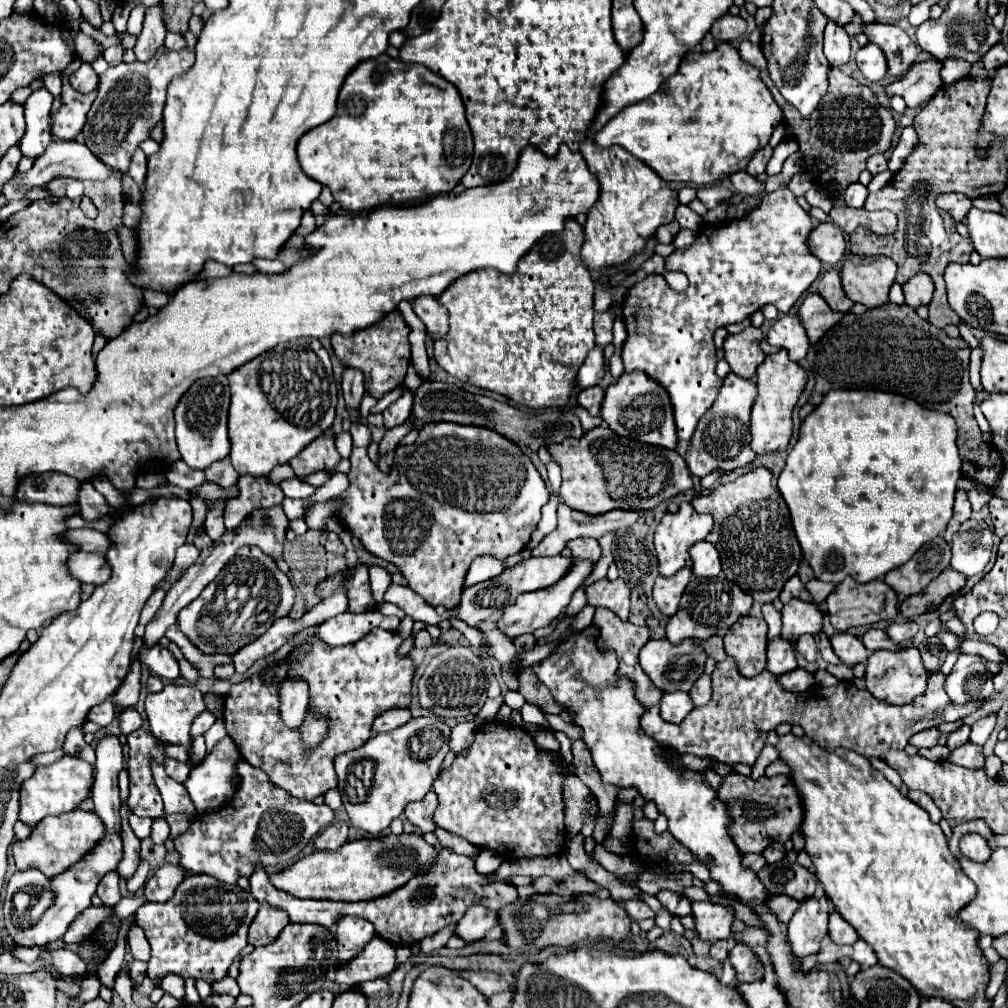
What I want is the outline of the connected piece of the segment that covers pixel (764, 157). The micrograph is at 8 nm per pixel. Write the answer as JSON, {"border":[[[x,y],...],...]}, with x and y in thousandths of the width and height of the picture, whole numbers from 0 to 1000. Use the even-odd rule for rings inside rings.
{"border":[[[761,143],[759,147],[755,147],[747,157],[745,157],[745,161],[741,163],[741,171],[743,173],[747,173],[747,175],[751,175],[751,173],[757,173],[759,171],[759,165],[761,165],[761,161],[765,159],[765,153],[767,153],[767,149],[765,149],[765,145]]]}

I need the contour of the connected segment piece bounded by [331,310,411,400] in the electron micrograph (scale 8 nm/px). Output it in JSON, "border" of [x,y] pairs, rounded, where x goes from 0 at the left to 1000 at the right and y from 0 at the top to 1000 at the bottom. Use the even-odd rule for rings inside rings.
{"border":[[[390,308],[382,312],[374,321],[352,329],[350,333],[342,335],[338,331],[328,333],[328,343],[336,359],[344,365],[354,365],[362,373],[362,387],[370,395],[380,395],[384,389],[388,389],[392,383],[396,383],[402,375],[404,361],[408,355],[408,345],[406,345],[406,323],[402,321],[400,313],[396,308]]]}

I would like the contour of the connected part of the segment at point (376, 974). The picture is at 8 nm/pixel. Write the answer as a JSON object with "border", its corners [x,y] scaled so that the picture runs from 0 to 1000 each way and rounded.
{"border":[[[372,929],[354,948],[352,952],[348,950],[342,958],[338,956],[332,960],[332,976],[342,976],[342,978],[354,978],[362,972],[372,972],[372,970],[382,970],[386,968],[394,958],[392,952],[392,940]]]}

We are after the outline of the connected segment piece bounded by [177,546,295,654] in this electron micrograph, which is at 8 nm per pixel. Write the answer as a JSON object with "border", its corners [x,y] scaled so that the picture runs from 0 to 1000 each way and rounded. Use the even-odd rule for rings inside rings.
{"border":[[[243,542],[241,548],[235,548],[217,571],[203,581],[199,591],[178,607],[176,619],[201,649],[231,649],[235,643],[259,631],[271,615],[283,611],[289,605],[291,595],[293,585],[287,573],[275,563],[273,556],[263,552],[257,544]],[[237,581],[247,583],[247,593],[243,597],[235,595]],[[245,599],[251,599],[251,603],[247,605]]]}

